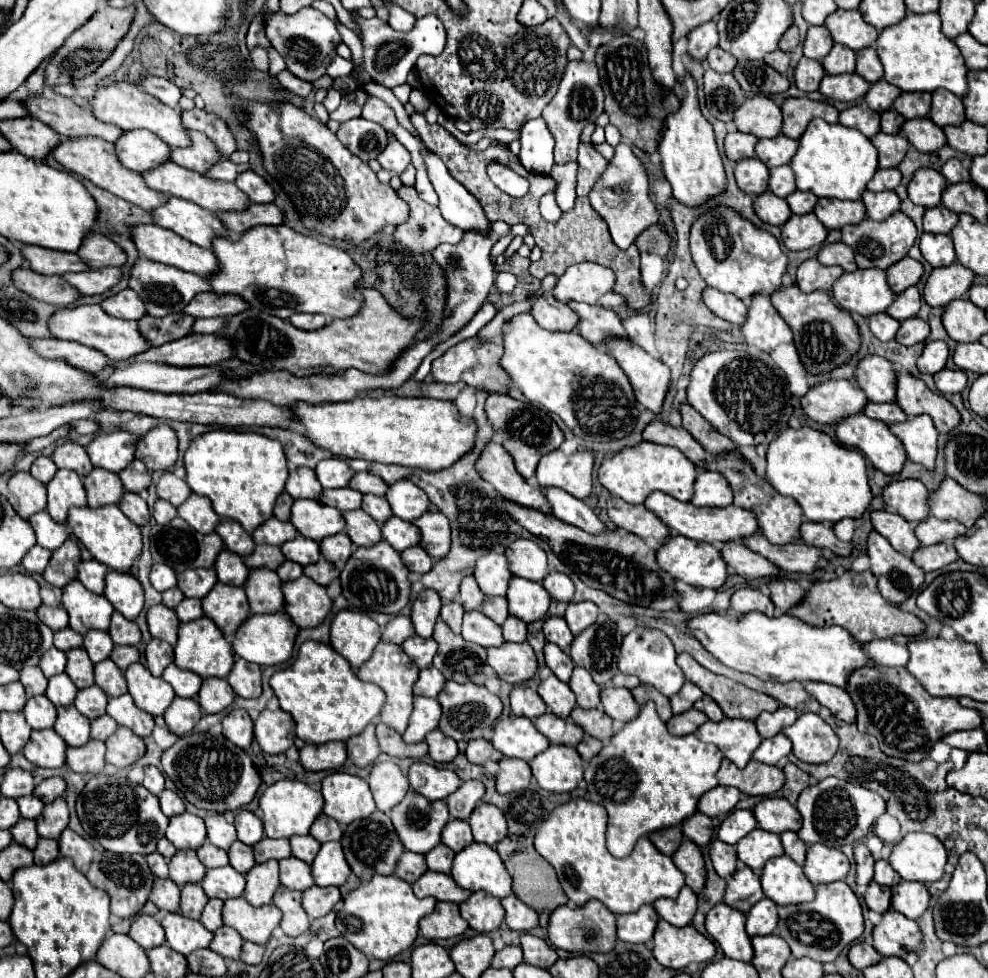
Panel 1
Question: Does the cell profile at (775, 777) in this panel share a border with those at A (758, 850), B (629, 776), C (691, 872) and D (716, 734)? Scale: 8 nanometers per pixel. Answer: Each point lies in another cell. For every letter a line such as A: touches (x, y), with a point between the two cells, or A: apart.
A: apart
B: touches (717, 771)
C: apart
D: touches (736, 764)

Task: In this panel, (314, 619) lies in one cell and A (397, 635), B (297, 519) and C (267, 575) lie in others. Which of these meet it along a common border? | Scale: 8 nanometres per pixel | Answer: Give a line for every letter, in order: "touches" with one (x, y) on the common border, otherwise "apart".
A: apart
B: apart
C: touches (283, 595)

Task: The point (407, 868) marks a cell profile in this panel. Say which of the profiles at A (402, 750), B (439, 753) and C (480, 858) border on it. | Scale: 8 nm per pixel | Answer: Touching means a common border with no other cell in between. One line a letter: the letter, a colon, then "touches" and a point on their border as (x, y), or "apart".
A: apart
B: apart
C: apart

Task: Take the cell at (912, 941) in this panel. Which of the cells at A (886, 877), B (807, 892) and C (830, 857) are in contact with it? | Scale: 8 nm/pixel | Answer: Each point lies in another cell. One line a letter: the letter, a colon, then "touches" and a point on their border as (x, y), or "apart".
A: apart
B: apart
C: apart

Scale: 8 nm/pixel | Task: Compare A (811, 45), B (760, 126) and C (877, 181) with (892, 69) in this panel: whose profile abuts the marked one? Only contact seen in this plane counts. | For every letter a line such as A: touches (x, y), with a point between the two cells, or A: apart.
A: apart
B: apart
C: apart

